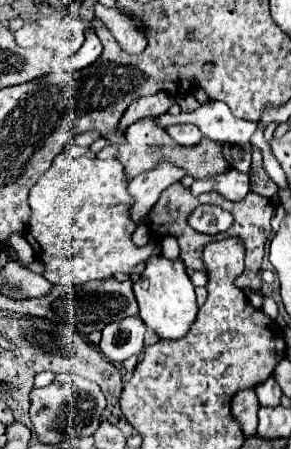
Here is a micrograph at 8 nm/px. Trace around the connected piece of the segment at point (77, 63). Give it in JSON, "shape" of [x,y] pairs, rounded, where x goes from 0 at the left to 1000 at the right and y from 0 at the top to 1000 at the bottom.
{"shape":[[[296,69],[296,91],[289,91],[289,100],[275,105],[268,118],[254,118],[254,122],[234,131],[227,154],[234,154],[234,158],[275,158],[275,154],[316,145],[316,140],[344,127],[344,118],[351,118],[351,96],[344,96],[344,87],[337,87],[316,69]]]}

